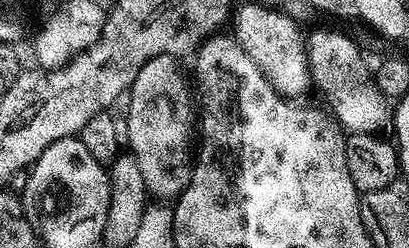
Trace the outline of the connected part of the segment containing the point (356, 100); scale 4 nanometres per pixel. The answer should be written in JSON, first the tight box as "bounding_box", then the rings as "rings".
{"bounding_box":[307,31,391,135],"rings":[[[317,31],[307,39],[310,75],[312,86],[325,94],[328,110],[334,119],[341,124],[342,128],[349,133],[360,133],[371,135],[384,132],[384,127],[388,128],[391,123],[391,103],[388,103],[386,92],[380,91],[377,87],[377,80],[371,67],[365,64],[363,56],[357,52],[357,43],[353,39],[348,39],[345,35],[340,35],[337,31]]]}

